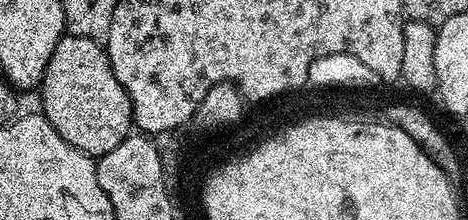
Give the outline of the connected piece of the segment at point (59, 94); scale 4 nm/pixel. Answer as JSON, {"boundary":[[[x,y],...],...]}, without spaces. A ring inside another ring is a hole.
{"boundary":[[[64,33],[57,41],[57,49],[53,49],[53,57],[49,57],[49,65],[45,65],[42,91],[42,115],[69,145],[86,155],[109,153],[132,134],[131,102],[121,81],[117,81],[117,73],[113,73],[102,42]]]}

